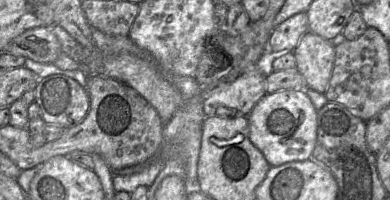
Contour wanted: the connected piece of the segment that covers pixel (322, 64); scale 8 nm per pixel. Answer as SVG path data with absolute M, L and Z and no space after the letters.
M307 31L293 50L296 69L306 87L324 94L329 86L335 60L335 42Z

